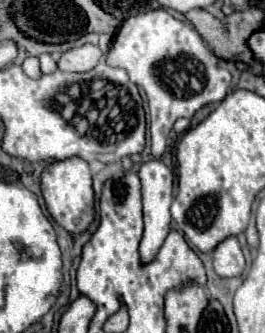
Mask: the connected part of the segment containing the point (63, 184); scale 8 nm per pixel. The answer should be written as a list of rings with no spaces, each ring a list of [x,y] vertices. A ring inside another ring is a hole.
[[[78,156],[52,162],[42,172],[42,196],[46,202],[46,208],[50,216],[66,228],[70,234],[80,234],[88,228],[88,224],[94,220],[94,190],[92,190],[92,174],[88,168],[88,162],[84,162]]]

